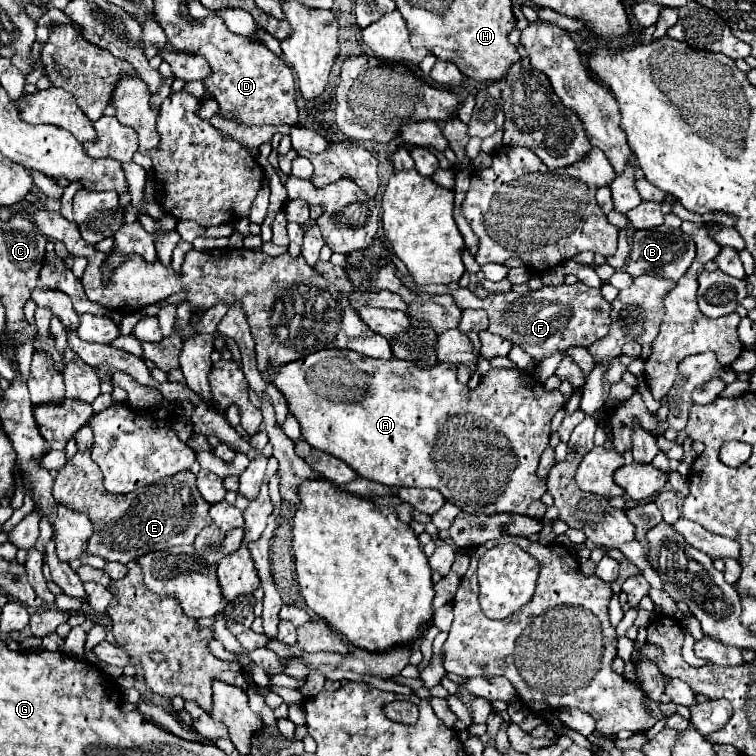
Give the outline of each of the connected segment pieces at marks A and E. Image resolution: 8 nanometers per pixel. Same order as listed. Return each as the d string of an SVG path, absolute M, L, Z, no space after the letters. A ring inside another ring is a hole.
M320 350L310 354L310 358L302 358L296 362L290 362L286 366L278 366L274 372L270 366L270 380L272 384L284 394L288 402L288 410L296 416L300 422L302 438L316 450L322 450L326 454L332 454L334 458L346 462L358 476L384 484L384 486L416 486L416 488L434 488L438 490L446 502L458 506L466 514L500 514L500 512L512 512L512 514L522 514L528 518L540 520L546 512L546 506L540 502L540 496L546 492L546 480L538 478L536 468L540 454L548 446L548 436L550 436L550 422L556 410L564 406L568 398L564 398L558 390L548 392L544 390L540 380L534 380L532 374L516 372L516 370L506 370L506 368L494 368L488 370L488 374L482 378L478 388L470 390L466 384L460 384L456 380L456 366L450 364L438 364L432 366L430 370L418 370L418 366L410 366L410 362L402 360L376 360L370 356L362 356L354 350Z
M76 452L76 456L58 470L52 494L58 502L72 506L72 510L88 514L94 532L86 542L86 554L100 556L106 562L128 564L156 550L192 544L196 534L210 524L210 504L198 494L196 476L192 472L180 472L160 480L158 492L110 494L102 486L102 472L88 452Z

